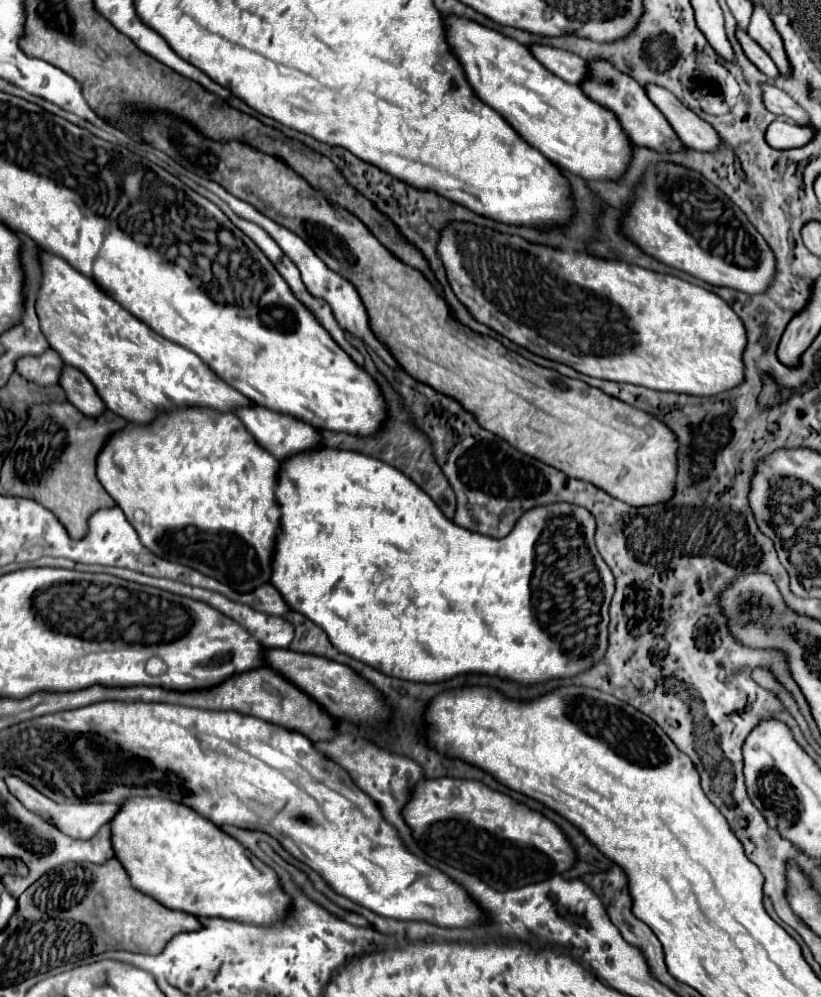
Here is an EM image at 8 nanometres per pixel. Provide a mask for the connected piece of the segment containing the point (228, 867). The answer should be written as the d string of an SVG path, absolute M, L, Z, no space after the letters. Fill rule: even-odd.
M125 799L109 825L113 831L115 857L125 867L133 887L165 907L181 909L195 917L223 917L253 925L269 925L289 909L289 897L281 891L275 871L255 859L237 839L207 819L201 819L191 807L169 803L169 799Z

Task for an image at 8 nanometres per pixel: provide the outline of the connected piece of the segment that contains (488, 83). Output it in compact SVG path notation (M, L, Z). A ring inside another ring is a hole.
M441 13L441 17L445 21L445 35L447 35L449 49L453 49L453 55L461 63L465 77L469 79L469 85L473 85L473 93L483 103L487 103L493 111L497 111L501 117L505 117L505 121L509 121L511 127L531 147L541 151L551 163L561 165L563 169L567 169L573 175L579 175L583 179L617 179L621 175L621 171L629 159L631 141L611 111L593 103L577 85L557 79L519 41L505 37L499 31L489 29L467 17L443 15L443 13Z

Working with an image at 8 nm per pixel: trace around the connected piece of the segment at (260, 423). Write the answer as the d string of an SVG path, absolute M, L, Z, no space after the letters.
M253 407L253 411L233 411L241 421L243 425L247 427L247 431L257 439L257 443L267 449L275 459L285 459L289 457L291 453L299 453L299 451L307 451L307 449L313 449L317 445L321 445L321 435L317 433L315 427L309 427L309 423L303 423L301 419L293 417L293 415L285 415L285 413L275 413L267 407Z

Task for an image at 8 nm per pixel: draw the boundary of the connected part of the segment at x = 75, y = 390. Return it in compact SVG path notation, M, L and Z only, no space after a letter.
M65 365L59 375L59 385L63 387L67 401L75 405L83 415L97 417L105 411L105 403L101 401L95 387L89 383L89 379L79 369Z

